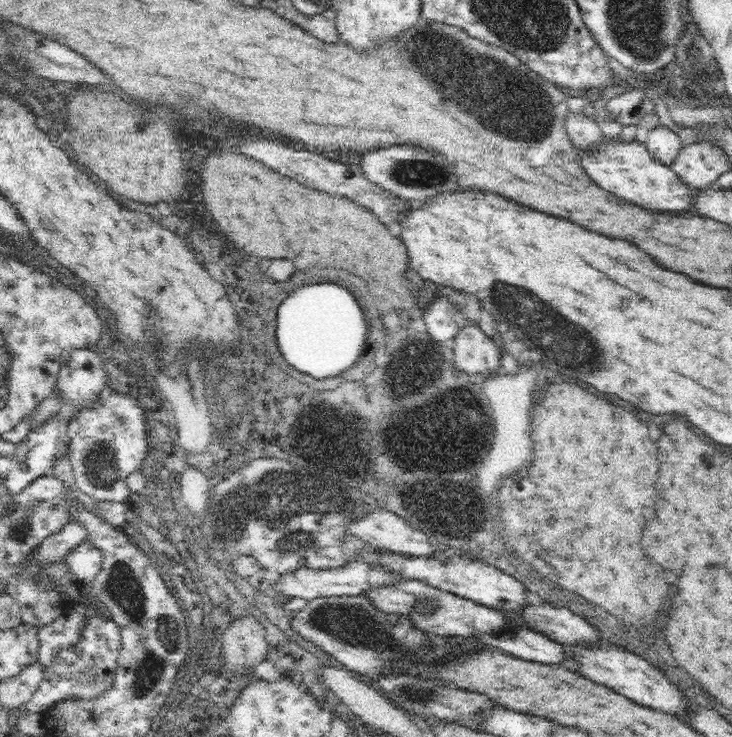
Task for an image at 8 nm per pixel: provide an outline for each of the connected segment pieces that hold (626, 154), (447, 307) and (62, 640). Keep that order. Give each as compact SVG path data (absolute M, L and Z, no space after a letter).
M608 140L598 152L584 158L584 166L590 170L590 176L608 192L618 198L626 198L646 210L658 214L694 214L698 191L691 188L672 167L655 159L643 143L622 144L619 140Z
M438 297L423 315L429 335L434 342L455 342L456 336L464 330L468 320L462 310L455 308L446 297Z
M74 606L72 620L60 616L48 626L37 628L38 660L44 665L49 665L56 653L66 645L72 644L79 635L79 624L83 617L82 606Z

